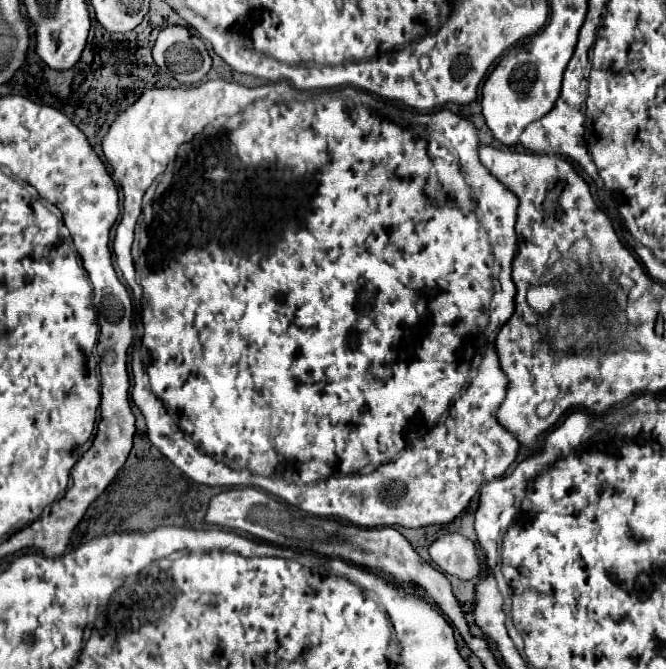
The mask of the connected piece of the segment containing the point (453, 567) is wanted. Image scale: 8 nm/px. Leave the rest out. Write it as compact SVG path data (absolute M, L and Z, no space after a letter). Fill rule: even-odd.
M451 533L447 537L439 537L431 547L429 555L433 563L449 575L455 575L463 581L477 579L481 575L481 559L477 555L477 547L471 539Z

